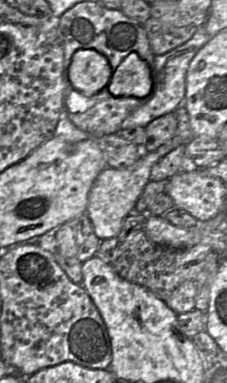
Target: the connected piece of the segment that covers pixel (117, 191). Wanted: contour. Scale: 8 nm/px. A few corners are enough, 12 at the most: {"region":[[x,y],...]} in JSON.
{"region":[[174,135],[123,169],[107,167],[86,213],[101,241],[118,236],[153,166],[188,142]]}

